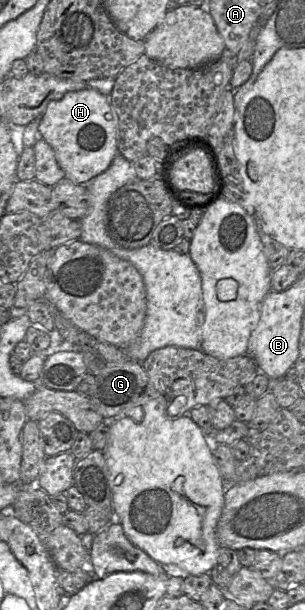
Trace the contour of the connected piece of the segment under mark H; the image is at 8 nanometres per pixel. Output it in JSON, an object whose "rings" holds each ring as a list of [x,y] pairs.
{"rings":[[[90,88],[68,92],[61,99],[49,102],[38,119],[38,132],[53,149],[65,178],[75,184],[89,185],[118,154],[118,118],[109,96]]]}

